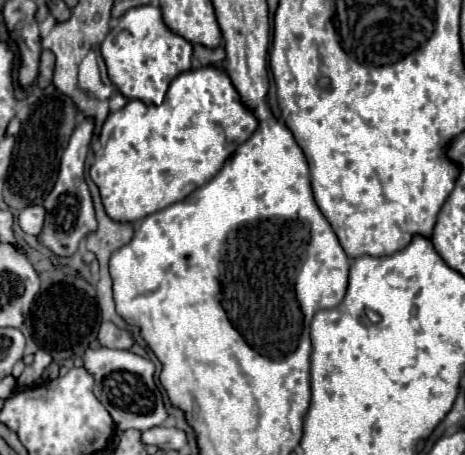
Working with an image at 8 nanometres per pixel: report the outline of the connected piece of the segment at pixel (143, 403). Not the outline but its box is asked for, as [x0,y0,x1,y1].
[86,347,168,431]

